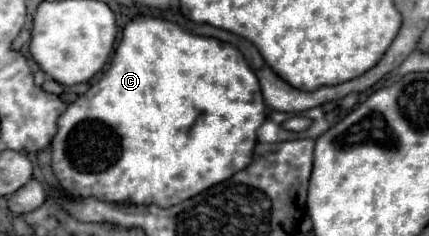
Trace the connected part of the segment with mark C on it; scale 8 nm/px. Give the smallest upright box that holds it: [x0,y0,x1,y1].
[52,17,266,207]

